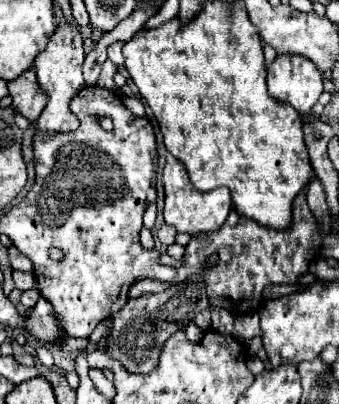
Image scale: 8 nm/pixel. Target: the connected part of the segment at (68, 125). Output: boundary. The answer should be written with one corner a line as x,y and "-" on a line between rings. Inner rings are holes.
66,20
60,22
56,32
52,34
52,40
48,42
48,48
36,58
36,78
42,88
42,92
48,96
48,104
42,110
40,118
36,120
38,132
72,132
78,128
78,118
70,110
70,100
84,88
84,76
82,76
82,62
84,62
84,48
82,48
82,34
78,26
70,26

